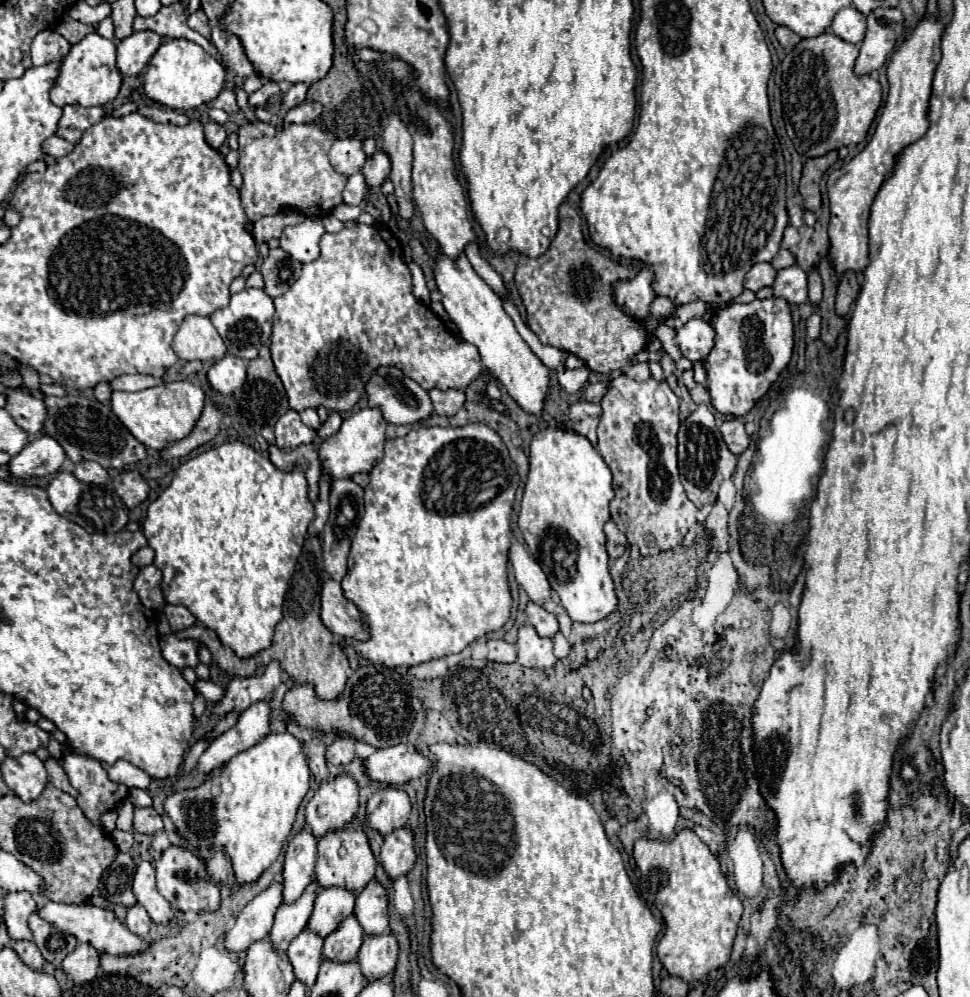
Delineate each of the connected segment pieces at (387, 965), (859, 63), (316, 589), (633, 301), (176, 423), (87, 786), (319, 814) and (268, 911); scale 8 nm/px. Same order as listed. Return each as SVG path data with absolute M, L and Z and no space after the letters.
M392 933L378 937L364 937L364 943L358 951L360 971L368 981L384 979L392 975L398 957L398 943Z
M876 9L868 15L868 31L856 59L854 73L868 75L880 69L894 51L904 31L904 15L900 9Z
M308 537L304 541L304 551L298 557L298 565L296 565L296 571L292 577L292 587L284 601L284 617L276 625L276 633L274 633L274 641L272 641L270 649L260 651L256 657L244 661L240 665L240 669L238 669L238 657L228 647L224 647L210 629L194 625L182 633L186 633L188 639L196 639L196 641L204 643L212 651L214 663L222 671L226 671L234 677L258 675L264 671L264 667L270 661L278 661L282 671L286 671L292 681L296 681L300 685L312 685L318 699L336 699L344 691L344 685L348 679L348 675L346 675L348 659L344 655L344 649L338 643L334 643L332 633L324 627L324 623L320 619L320 587L322 587L320 575L322 575L322 571L324 571L324 567L322 567L320 537Z
M642 267L640 273L634 279L628 281L618 281L614 285L614 293L616 293L616 303L632 317L636 319L644 319L650 303L654 301L656 293L652 289L652 269Z
M168 381L142 391L112 391L110 399L114 415L122 421L122 425L144 445L150 449L164 449L166 445L184 439L198 421L204 407L204 391L190 381Z
M68 753L62 759L62 767L72 787L78 789L78 807L84 811L88 821L100 825L102 813L114 809L120 801L118 785L112 783L106 775L106 769L90 757Z
M344 773L320 785L320 789L308 801L304 809L304 817L306 817L306 825L310 827L310 833L316 839L322 839L328 831L340 831L340 827L346 827L354 819L356 811L358 811L358 785L350 775Z
M274 883L240 911L234 927L226 931L224 947L232 953L240 953L246 951L252 943L266 939L274 923L274 913L280 905L282 883Z

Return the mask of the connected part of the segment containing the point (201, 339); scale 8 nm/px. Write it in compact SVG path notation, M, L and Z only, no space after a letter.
M190 315L182 321L178 333L174 335L172 349L184 361L214 361L226 353L224 341L220 339L210 317L202 315Z

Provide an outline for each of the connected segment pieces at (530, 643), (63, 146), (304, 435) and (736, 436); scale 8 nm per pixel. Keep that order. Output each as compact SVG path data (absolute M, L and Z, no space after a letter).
M526 623L518 629L518 663L524 667L540 667L550 669L556 665L556 655L552 653L552 639L544 639L538 635L538 631Z
M52 135L52 137L44 143L44 151L46 151L48 155L54 155L54 157L64 157L64 155L68 155L72 149L74 149L74 143L70 143L70 141L66 141L66 139L60 139L58 135Z
M288 411L276 421L274 433L276 445L282 451L294 451L298 445L308 445L316 441L316 429L306 427L296 411Z
M726 419L726 421L720 425L720 431L722 431L722 437L724 437L728 449L730 449L734 455L740 455L740 453L746 451L748 443L750 443L750 437L748 437L746 431L744 431L742 419Z

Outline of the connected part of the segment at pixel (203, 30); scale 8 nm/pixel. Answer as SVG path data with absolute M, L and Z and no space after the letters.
M196 11L192 15L188 15L188 27L198 31L200 35L204 35L206 39L210 39L210 27L208 27L208 17L204 15L204 11Z

